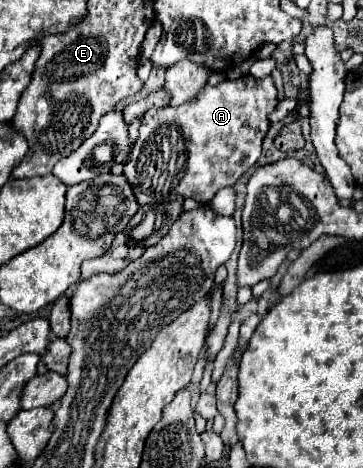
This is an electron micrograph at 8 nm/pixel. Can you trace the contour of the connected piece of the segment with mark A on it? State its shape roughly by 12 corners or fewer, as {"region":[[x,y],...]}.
{"region":[[271,76],[145,112],[137,204],[207,204],[259,160]]}

